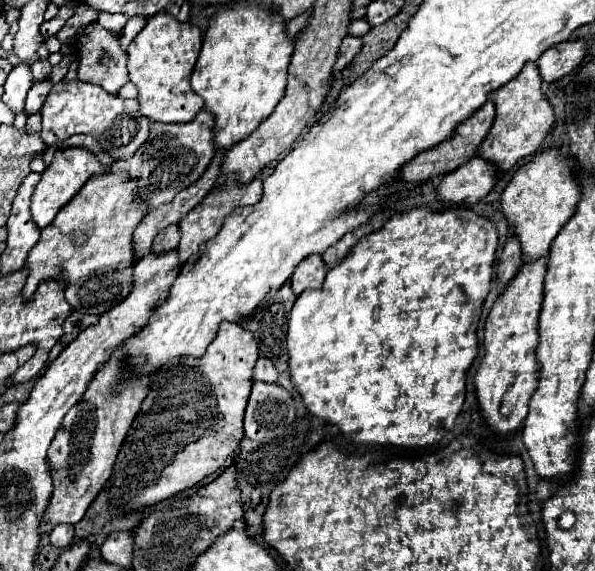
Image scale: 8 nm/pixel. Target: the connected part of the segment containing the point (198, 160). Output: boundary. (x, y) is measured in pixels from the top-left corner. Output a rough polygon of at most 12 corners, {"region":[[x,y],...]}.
{"region":[[212,115],[152,123],[130,159],[150,209],[192,185],[214,157]]}

